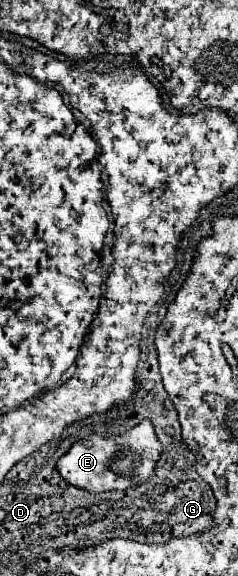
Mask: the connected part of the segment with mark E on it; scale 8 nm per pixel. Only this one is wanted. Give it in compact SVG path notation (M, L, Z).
M142 420L138 426L126 434L106 438L102 434L90 434L86 440L78 440L72 448L58 460L58 472L72 486L86 492L108 492L108 490L126 490L148 482L154 476L154 466L160 460L160 442L154 434L150 420Z

